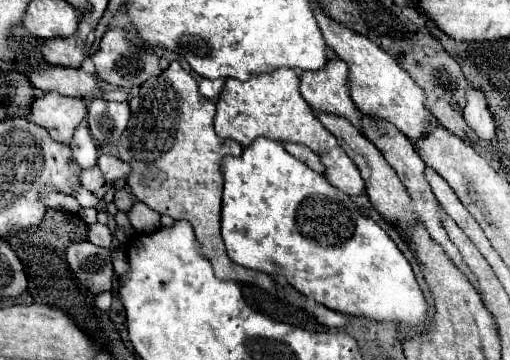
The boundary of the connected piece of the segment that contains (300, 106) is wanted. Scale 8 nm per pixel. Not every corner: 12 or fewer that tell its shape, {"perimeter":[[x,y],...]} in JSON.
{"perimeter":[[290,68],[228,78],[216,134],[304,144],[348,196],[364,180],[302,100]]}

